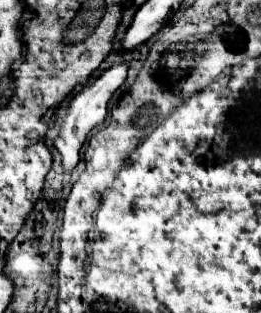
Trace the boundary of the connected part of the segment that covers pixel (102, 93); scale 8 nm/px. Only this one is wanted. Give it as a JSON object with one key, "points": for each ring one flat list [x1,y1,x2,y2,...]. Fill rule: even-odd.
{"points":[[117,63,117,65,109,67,109,69,103,71,91,85,83,87,83,91,79,91,79,93,73,97,71,107,69,107,69,111,67,111,67,117,65,117,65,121,63,121,61,133,59,133,59,137,55,139,55,147,57,147,57,151,59,151,61,157,63,157,63,169,65,169,65,173,71,173,71,171,75,169,75,165,79,163,79,151,81,151,81,147,83,147,89,131,91,131,93,127,97,127,97,125,103,123,103,119,105,119,105,115,107,115,107,103,109,103,111,95,125,83,125,79,127,79,127,69,129,69,127,63]]}

